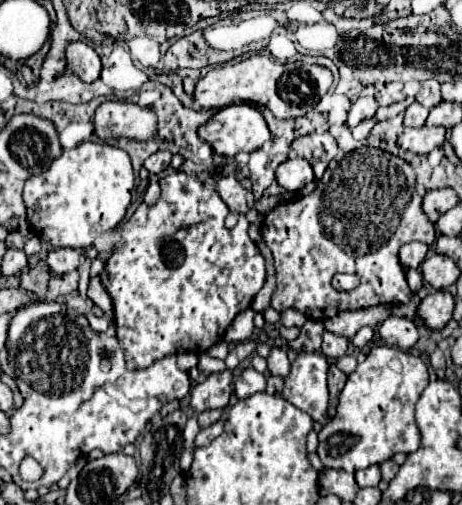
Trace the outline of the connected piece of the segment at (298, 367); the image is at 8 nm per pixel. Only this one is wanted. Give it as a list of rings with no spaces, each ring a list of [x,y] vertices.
[[[299,352],[291,362],[291,370],[285,376],[285,388],[281,396],[307,412],[315,422],[327,424],[327,370],[329,362],[319,352]]]

